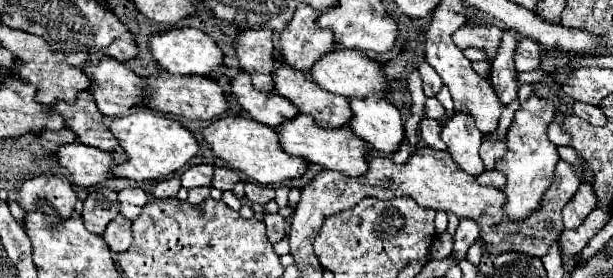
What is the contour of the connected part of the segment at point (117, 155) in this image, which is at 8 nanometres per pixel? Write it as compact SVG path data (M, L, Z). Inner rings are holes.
M67 144L55 152L61 166L65 166L73 178L73 184L89 188L101 184L109 178L111 168L127 160L127 154L117 148L115 152L103 152L85 144Z

